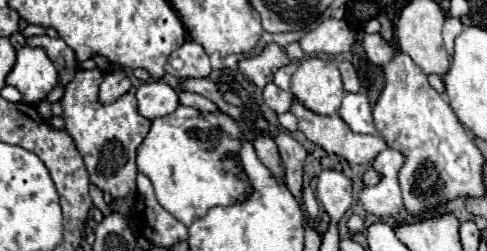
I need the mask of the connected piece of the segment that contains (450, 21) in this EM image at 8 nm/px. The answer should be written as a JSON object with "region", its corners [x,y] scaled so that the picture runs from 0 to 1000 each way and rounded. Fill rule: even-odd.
{"region":[[[916,72],[916,96],[912,96],[912,120],[908,120],[908,143],[912,143],[912,191],[916,207],[924,215],[924,239],[932,231],[932,151],[953,120],[949,88],[940,72]]]}

